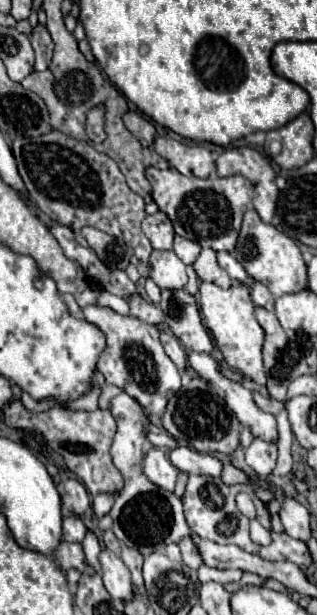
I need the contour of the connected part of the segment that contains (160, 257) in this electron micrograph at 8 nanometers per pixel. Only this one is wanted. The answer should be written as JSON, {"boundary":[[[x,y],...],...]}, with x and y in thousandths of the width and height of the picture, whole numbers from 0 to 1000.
{"boundary":[[[486,407],[473,413],[473,452],[505,465],[505,468],[530,468],[530,472],[555,472],[555,468],[580,468],[593,452],[587,452],[587,429],[574,429],[574,423],[562,423],[562,416],[530,407]]]}

